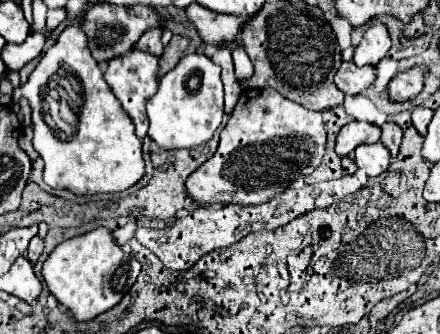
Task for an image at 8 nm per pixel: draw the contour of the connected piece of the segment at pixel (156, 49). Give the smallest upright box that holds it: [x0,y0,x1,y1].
[134,30,164,56]

